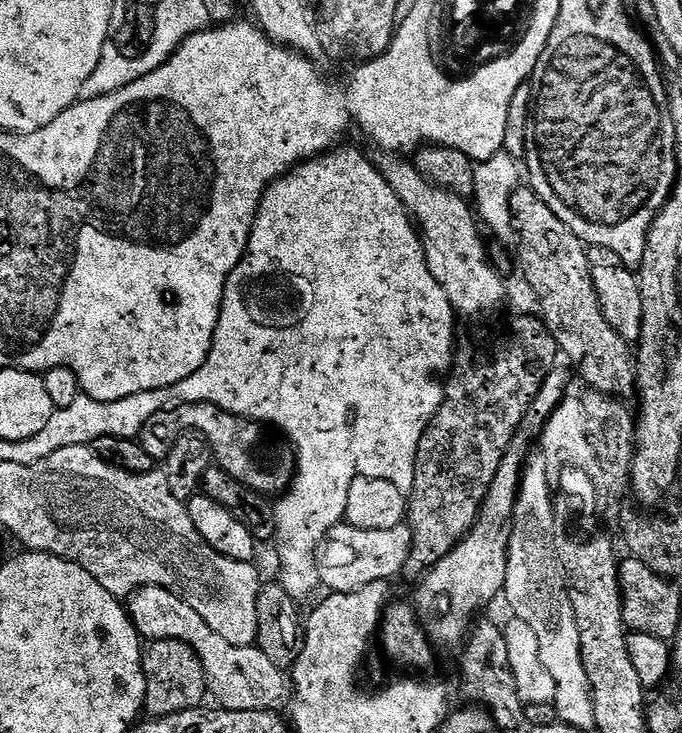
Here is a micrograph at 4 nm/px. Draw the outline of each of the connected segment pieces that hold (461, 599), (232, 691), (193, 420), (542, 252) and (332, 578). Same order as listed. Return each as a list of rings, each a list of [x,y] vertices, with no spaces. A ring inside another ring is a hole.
[[[553,368],[542,382],[524,419],[523,434],[518,434],[512,439],[508,452],[502,458],[502,466],[498,466],[498,474],[494,474],[494,482],[490,482],[490,490],[482,502],[472,529],[446,558],[442,558],[419,577],[420,585],[416,588],[414,607],[425,629],[432,630],[436,624],[437,634],[445,636],[448,640],[454,639],[455,636],[463,637],[473,623],[472,615],[482,611],[495,596],[499,597],[503,593],[514,506],[520,489],[520,475],[523,474],[526,463],[524,447],[527,446],[528,440],[524,437],[524,432],[533,438],[539,437],[550,414],[554,414],[554,410],[564,401],[569,388],[568,376],[562,368]]]
[[[158,586],[138,588],[132,593],[126,607],[133,626],[145,641],[177,640],[186,642],[186,646],[190,646],[198,654],[198,658],[202,662],[202,670],[206,674],[211,699],[216,699],[215,703],[219,707],[226,708],[229,712],[262,712],[275,709],[276,703],[283,698],[284,684],[286,688],[285,673],[278,666],[274,666],[274,662],[270,662],[270,658],[266,658],[266,654],[262,654],[260,648],[234,646],[230,642],[226,642],[226,638],[222,638],[222,634],[214,634],[214,630],[210,630],[210,626],[206,626],[206,622],[202,622],[202,617],[199,616],[198,610],[194,610],[194,606],[190,606],[183,598],[175,596],[170,590]]]
[[[179,404],[177,408],[165,408],[164,411],[154,414],[150,422],[146,422],[138,439],[153,462],[164,462],[174,450],[182,429],[201,432],[212,448],[218,467],[226,470],[226,474],[238,478],[238,482],[250,486],[255,492],[276,498],[292,487],[292,481],[296,478],[295,451],[284,442],[272,444],[271,438],[264,433],[267,432],[265,425],[247,420],[245,416],[230,414],[213,404]]]
[[[520,186],[510,198],[512,211],[512,228],[515,232],[514,245],[520,251],[520,268],[524,271],[524,280],[532,287],[536,300],[540,303],[539,315],[544,325],[550,330],[557,349],[564,352],[580,367],[580,376],[595,392],[606,393],[617,398],[629,398],[635,395],[636,361],[633,349],[614,330],[610,330],[610,322],[602,318],[602,306],[598,306],[598,294],[594,294],[594,282],[590,282],[590,262],[588,248],[579,236],[569,230],[542,202],[542,198],[531,187]]]
[[[346,522],[333,526],[326,534],[323,544],[316,557],[317,570],[320,572],[320,583],[324,588],[328,587],[329,593],[357,592],[362,586],[370,586],[379,580],[391,581],[392,576],[402,573],[408,567],[408,555],[412,545],[412,531],[407,523],[394,526],[394,530],[358,530]]]

